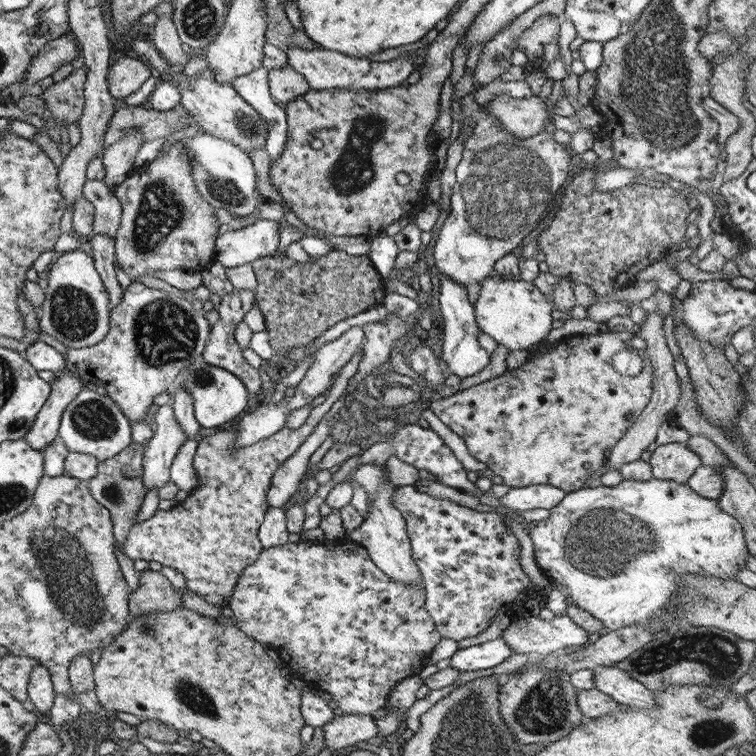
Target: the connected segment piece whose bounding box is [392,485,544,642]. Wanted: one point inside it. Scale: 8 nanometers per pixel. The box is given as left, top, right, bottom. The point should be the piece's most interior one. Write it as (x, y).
(469, 561)

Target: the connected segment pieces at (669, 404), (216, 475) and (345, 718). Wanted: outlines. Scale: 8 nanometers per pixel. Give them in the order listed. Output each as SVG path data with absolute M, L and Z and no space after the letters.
M648 312L647 318L643 323L638 324L640 328L640 336L646 341L647 354L651 360L651 366L654 369L654 388L650 403L646 405L644 411L636 419L632 426L626 429L624 436L611 448L610 456L604 458L604 466L609 470L620 470L622 464L640 459L644 450L656 439L656 432L661 424L664 424L671 418L674 407L678 403L681 396L679 379L674 371L674 361L672 353L666 344L664 336L664 317L662 312Z
M364 338L361 342L362 346L356 349L352 359L340 370L339 377L333 379L325 400L314 404L312 411L301 427L290 429L285 425L276 434L254 442L250 446L244 446L244 448L232 448L232 443L238 437L238 426L212 435L208 434L204 438L198 437L199 444L193 458L193 465L196 473L198 473L200 486L194 492L188 494L185 502L177 504L172 510L158 509L148 520L134 524L134 527L128 531L126 539L122 541L122 545L115 543L115 553L120 550L123 556L128 556L132 561L158 562L164 567L171 567L182 572L188 585L186 589L206 599L208 603L219 605L225 610L228 604L227 601L233 594L234 586L242 570L253 564L258 559L259 554L262 553L262 550L264 550L262 542L258 538L258 527L264 521L266 511L271 508L268 506L266 496L274 472L314 432L316 426L322 422L324 414L332 410L332 406L336 402L336 394L340 394L342 390L346 390L349 387L351 378L357 373L359 362L362 360L362 355L364 355L363 346L365 342L366 339Z
M337 712L323 729L325 746L332 751L346 750L350 746L356 746L358 742L366 742L378 736L378 725L370 715Z

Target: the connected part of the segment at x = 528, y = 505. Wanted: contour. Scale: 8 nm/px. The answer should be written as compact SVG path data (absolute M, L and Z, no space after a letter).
M532 485L529 487L511 487L508 493L499 498L500 504L514 512L534 510L534 508L554 508L563 498L565 492L550 485Z

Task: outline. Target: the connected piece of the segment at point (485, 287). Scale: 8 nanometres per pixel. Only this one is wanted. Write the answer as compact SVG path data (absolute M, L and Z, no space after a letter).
M488 276L480 284L478 298L473 304L480 332L492 336L498 344L511 351L527 350L548 336L552 330L553 306L549 297L540 292L530 280Z

